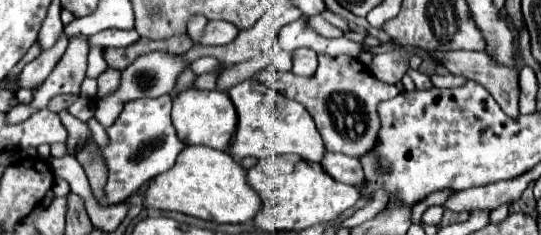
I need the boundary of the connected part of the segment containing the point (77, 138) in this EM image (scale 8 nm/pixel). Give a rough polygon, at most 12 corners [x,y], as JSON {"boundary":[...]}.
{"boundary":[[68,109],[58,111],[68,127],[68,153],[92,139],[86,123]]}

